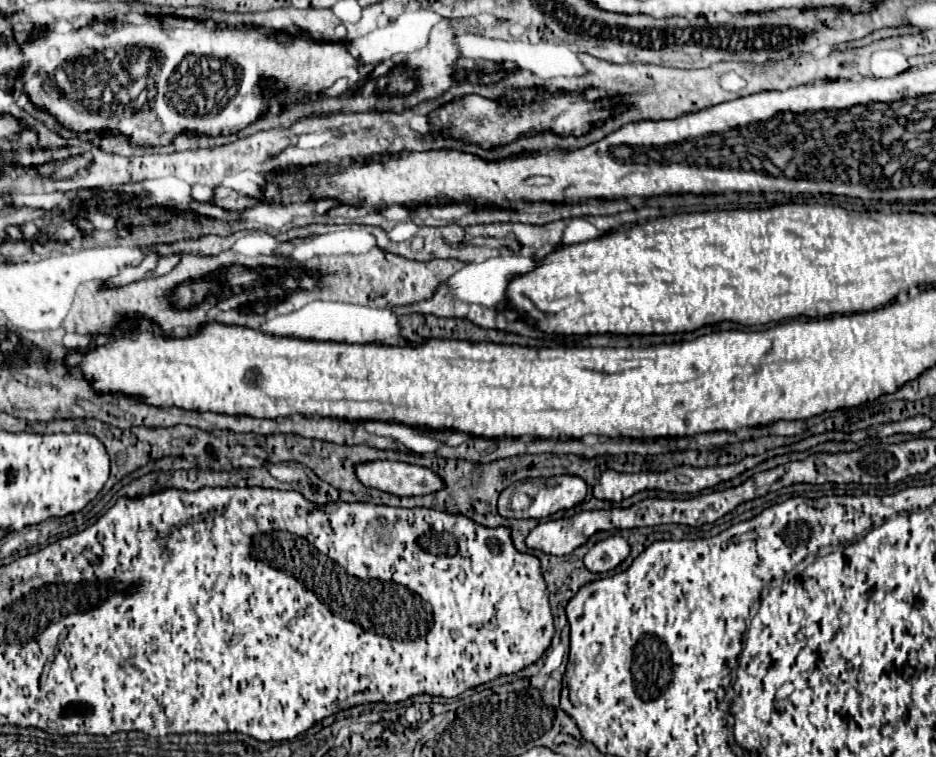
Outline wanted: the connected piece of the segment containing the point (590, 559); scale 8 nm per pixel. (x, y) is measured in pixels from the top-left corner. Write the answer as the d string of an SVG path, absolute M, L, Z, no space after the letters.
M613 534L601 542L597 542L585 554L585 566L591 572L609 572L617 568L629 556L629 544L623 536Z

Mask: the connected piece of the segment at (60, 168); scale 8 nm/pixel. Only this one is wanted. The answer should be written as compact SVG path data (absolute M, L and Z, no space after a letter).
M67 156L63 160L51 160L51 178L53 180L63 180L63 178L73 178L79 170L87 170L91 166L91 160L85 156Z

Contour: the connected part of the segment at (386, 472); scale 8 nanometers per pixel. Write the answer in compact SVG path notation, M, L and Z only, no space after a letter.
M391 460L355 464L355 476L363 486L395 496L421 496L443 488L443 480L429 468Z

